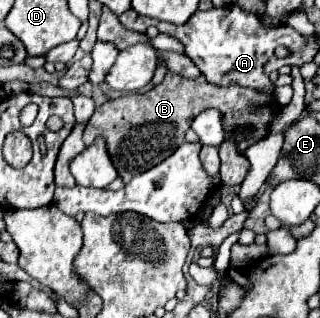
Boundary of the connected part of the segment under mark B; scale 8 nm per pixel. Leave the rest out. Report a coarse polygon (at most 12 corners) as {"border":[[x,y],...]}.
{"border":[[167,72],[149,92],[99,106],[87,146],[105,136],[119,176],[161,164],[207,108],[229,138],[267,134],[273,96]]}

